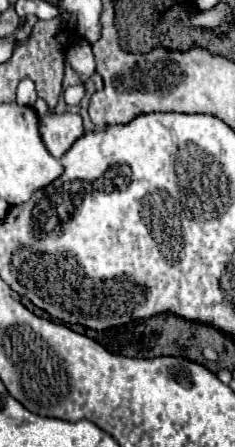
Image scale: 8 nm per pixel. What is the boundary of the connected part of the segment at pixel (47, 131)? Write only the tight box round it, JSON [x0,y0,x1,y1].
[38,111,84,159]

